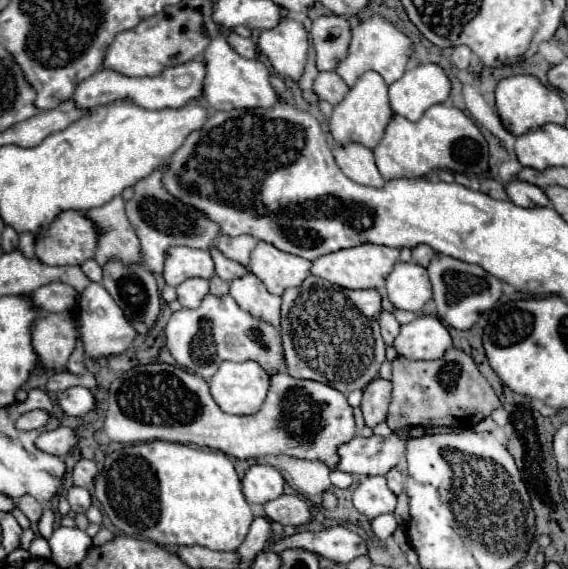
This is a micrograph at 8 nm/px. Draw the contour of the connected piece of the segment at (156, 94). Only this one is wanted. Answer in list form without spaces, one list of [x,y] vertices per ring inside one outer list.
[[[200,58],[190,60],[188,64],[178,64],[176,68],[164,68],[160,76],[120,76],[120,72],[112,72],[110,68],[102,68],[92,74],[88,80],[82,80],[76,86],[74,102],[80,108],[96,108],[100,104],[114,104],[118,100],[132,100],[140,108],[162,110],[162,108],[184,108],[184,104],[192,104],[192,100],[204,100],[204,64]]]

